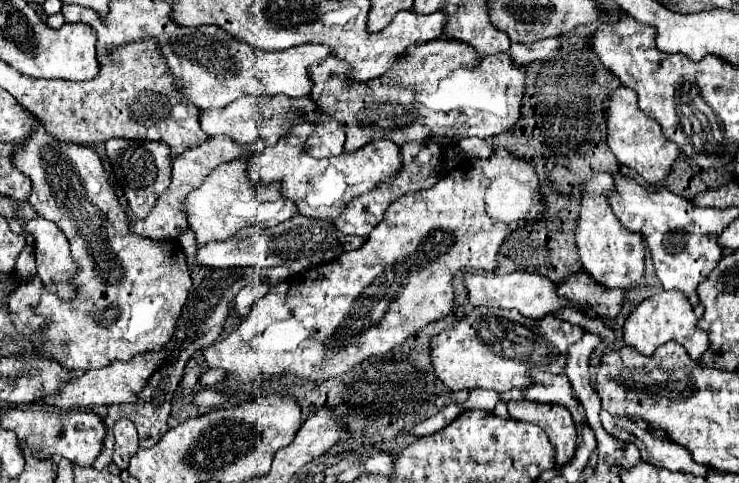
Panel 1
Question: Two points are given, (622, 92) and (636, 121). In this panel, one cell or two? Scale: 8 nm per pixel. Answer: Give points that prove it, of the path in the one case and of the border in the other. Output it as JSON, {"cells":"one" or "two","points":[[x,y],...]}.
{"cells":"one","points":[[616,98],[626,125]]}

